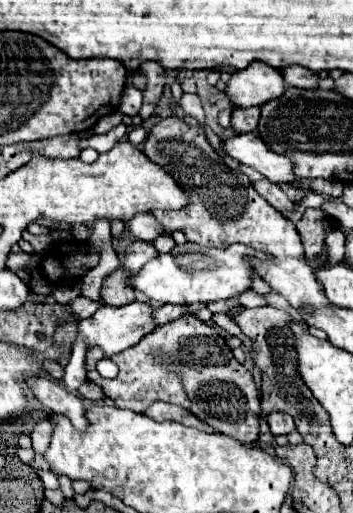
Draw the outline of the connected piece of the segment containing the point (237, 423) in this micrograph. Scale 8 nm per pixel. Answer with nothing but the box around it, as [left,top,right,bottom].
[86,314,260,444]

